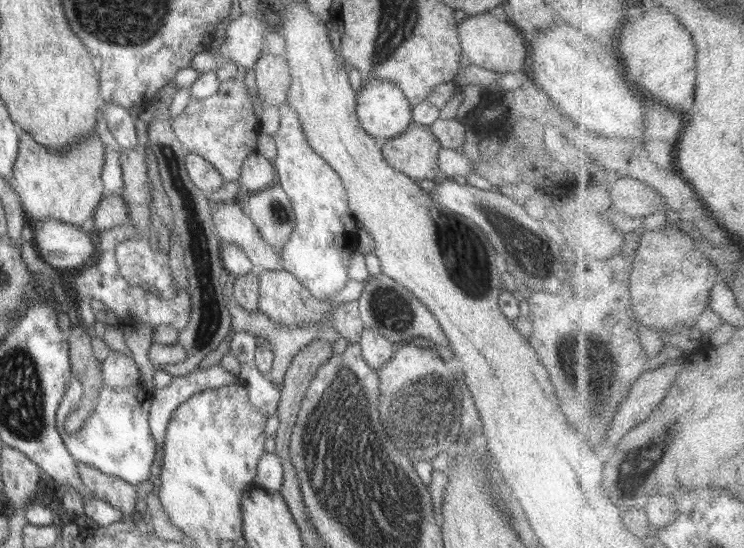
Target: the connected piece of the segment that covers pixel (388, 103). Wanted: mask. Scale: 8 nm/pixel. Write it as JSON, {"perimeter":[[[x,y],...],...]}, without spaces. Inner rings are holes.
{"perimeter":[[[384,78],[365,79],[360,93],[356,94],[356,116],[360,126],[380,142],[386,138],[396,138],[398,134],[406,132],[406,128],[413,123],[412,109],[413,105],[402,89]]]}

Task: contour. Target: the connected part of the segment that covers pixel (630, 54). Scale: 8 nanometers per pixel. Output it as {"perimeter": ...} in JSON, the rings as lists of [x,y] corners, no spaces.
{"perimeter":[[[668,8],[649,9],[643,18],[626,24],[624,32],[618,34],[618,54],[628,68],[628,79],[638,82],[644,94],[656,96],[657,101],[670,104],[673,108],[687,111],[698,86],[698,48],[692,32],[672,14]]]}

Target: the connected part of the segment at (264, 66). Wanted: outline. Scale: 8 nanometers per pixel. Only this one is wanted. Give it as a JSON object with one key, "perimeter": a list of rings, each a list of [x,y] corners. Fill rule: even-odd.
{"perimeter":[[[264,49],[253,69],[258,76],[256,88],[259,99],[265,105],[274,107],[287,103],[291,76],[286,57],[271,54]]]}

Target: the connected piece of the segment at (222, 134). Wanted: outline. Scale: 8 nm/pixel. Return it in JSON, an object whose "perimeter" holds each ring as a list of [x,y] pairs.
{"perimeter":[[[242,71],[234,78],[228,77],[221,79],[218,92],[208,98],[194,99],[190,97],[188,104],[182,110],[182,113],[171,119],[172,130],[175,138],[186,148],[186,150],[193,152],[205,158],[218,173],[224,177],[226,182],[237,182],[241,175],[242,165],[244,159],[257,152],[258,136],[261,133],[261,126],[256,119],[252,107],[252,100],[248,94],[248,88],[244,83],[244,75]]]}

